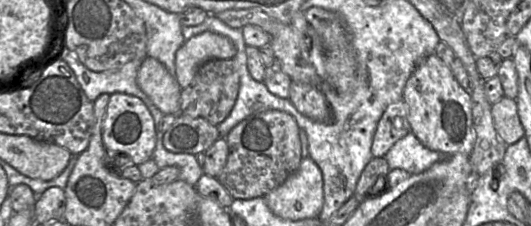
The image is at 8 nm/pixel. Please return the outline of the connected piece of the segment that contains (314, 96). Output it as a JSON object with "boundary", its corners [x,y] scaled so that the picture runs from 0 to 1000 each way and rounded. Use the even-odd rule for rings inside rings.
{"boundary":[[[550,358],[542,438],[573,513],[603,535],[620,540],[625,487],[597,381]]]}

